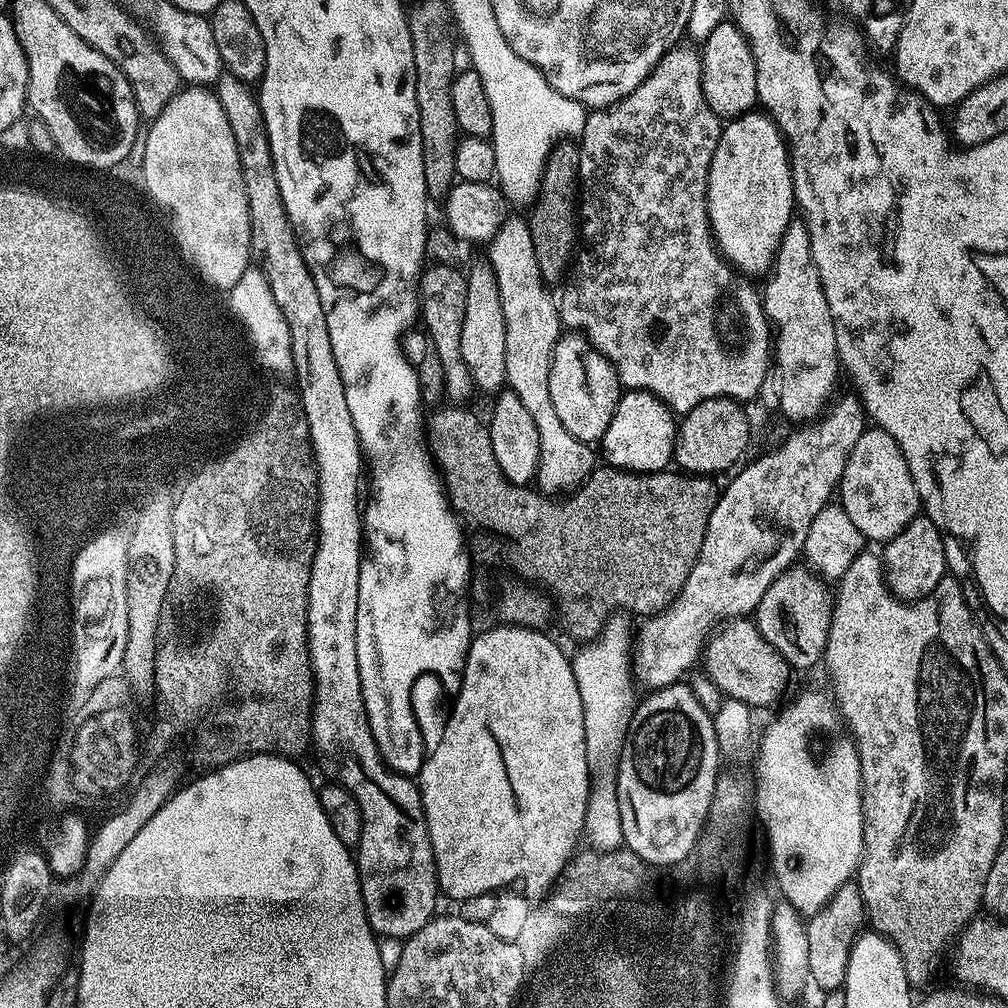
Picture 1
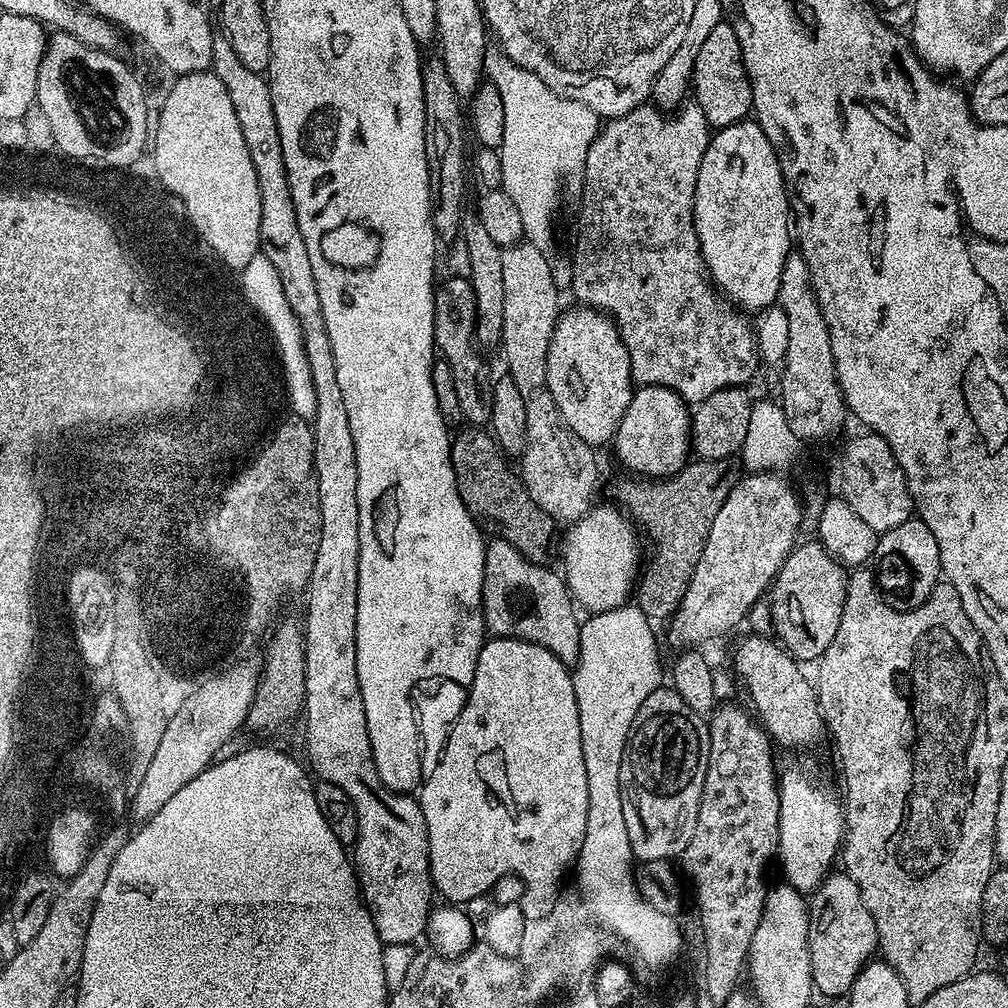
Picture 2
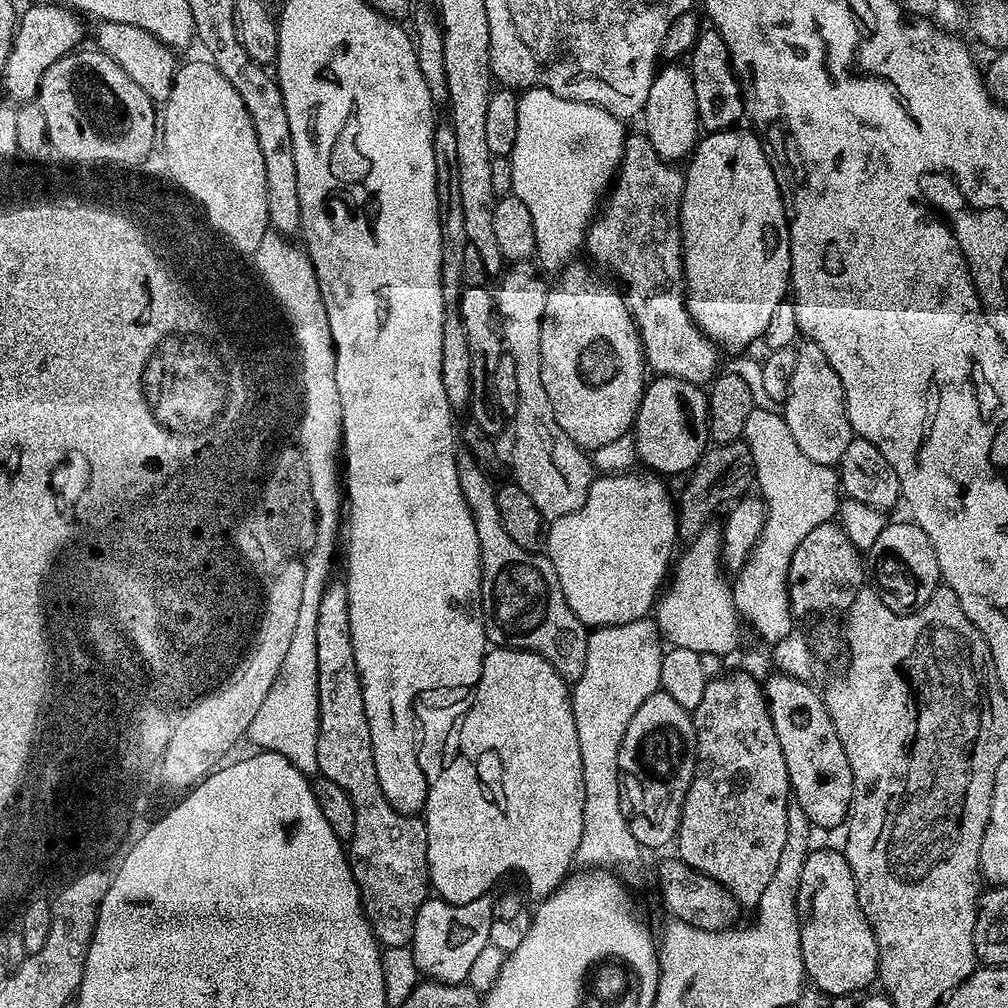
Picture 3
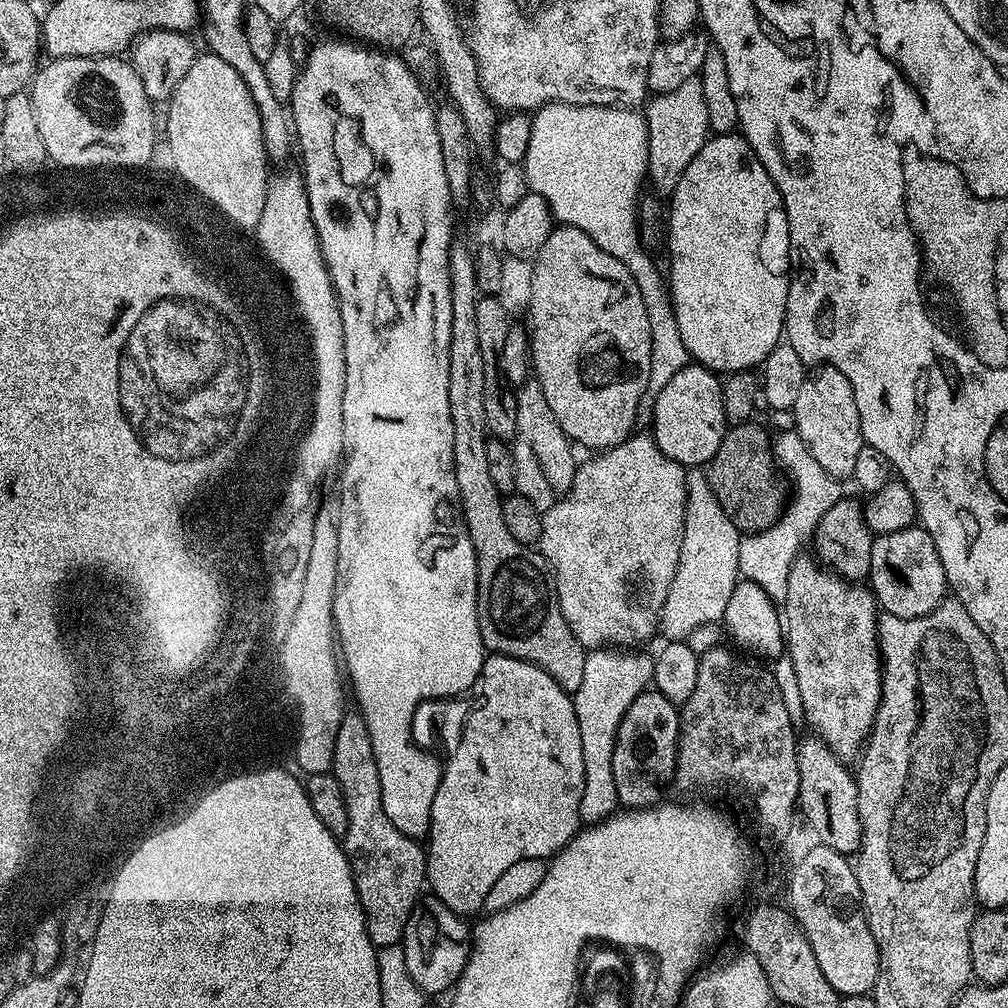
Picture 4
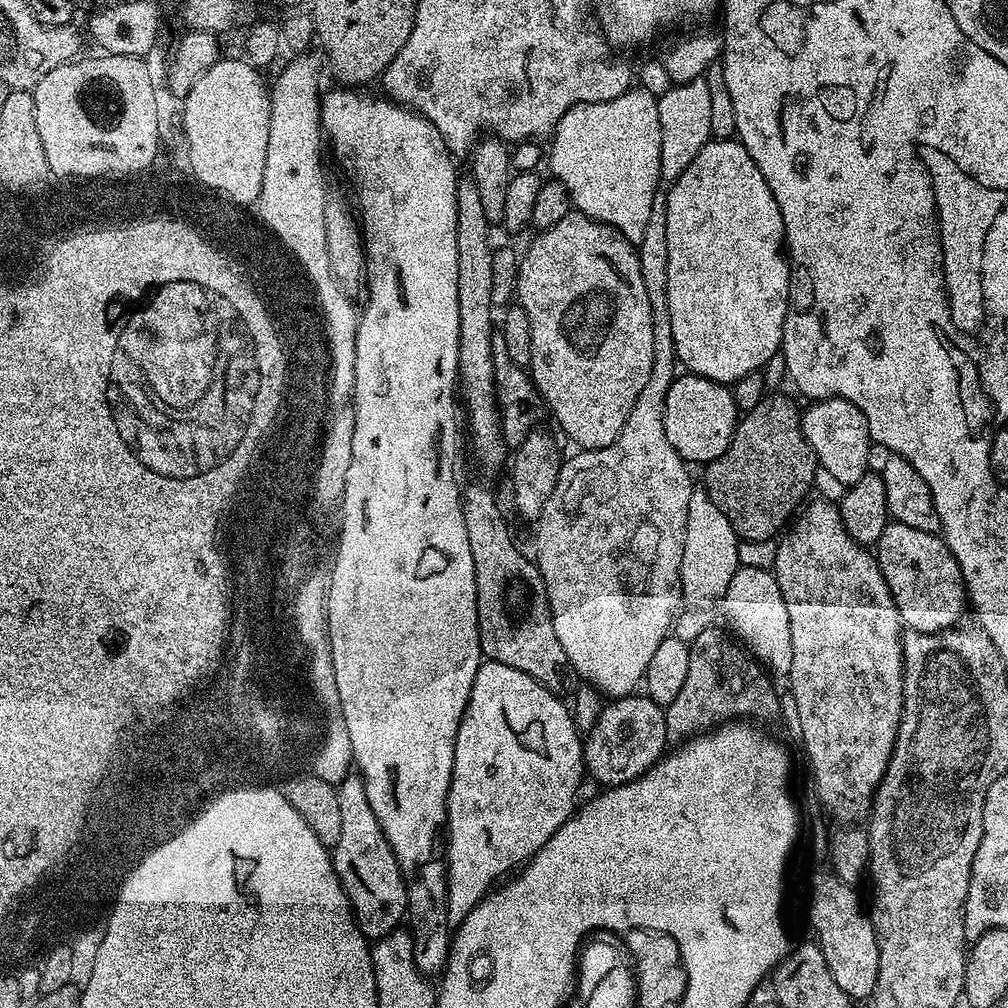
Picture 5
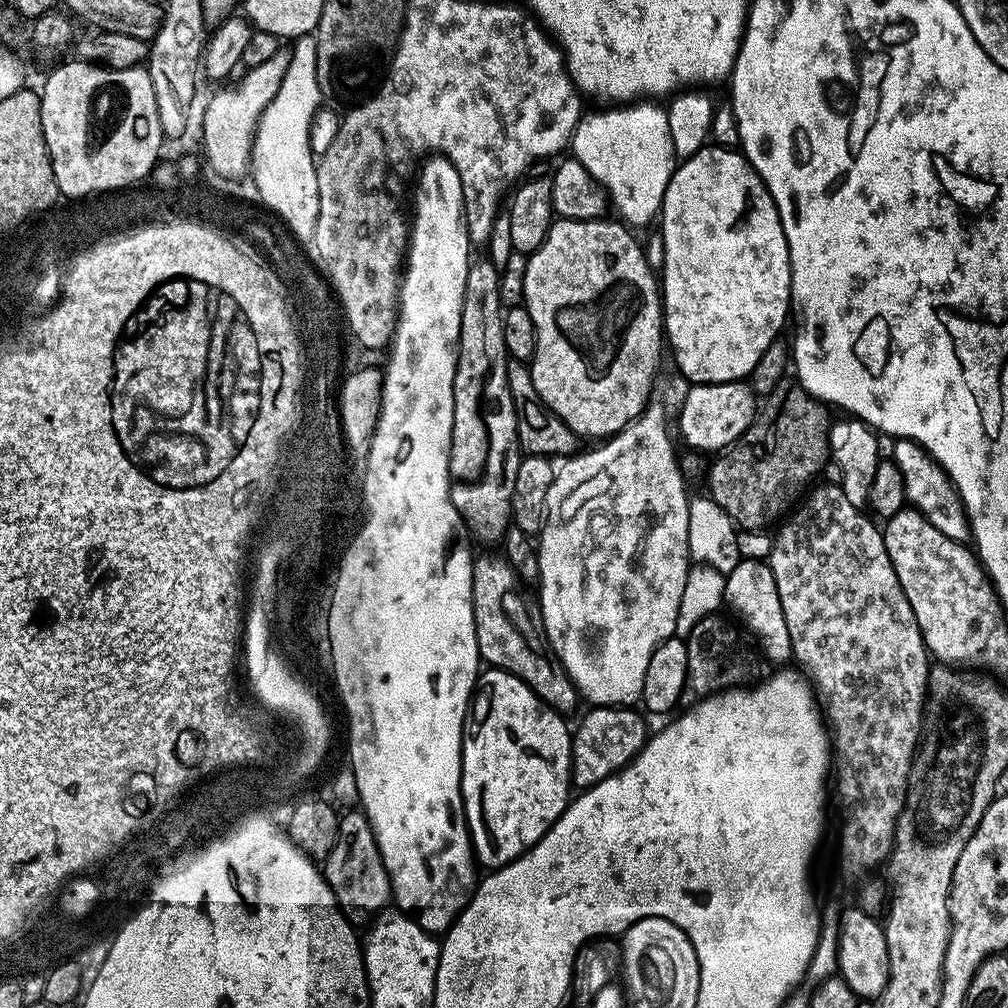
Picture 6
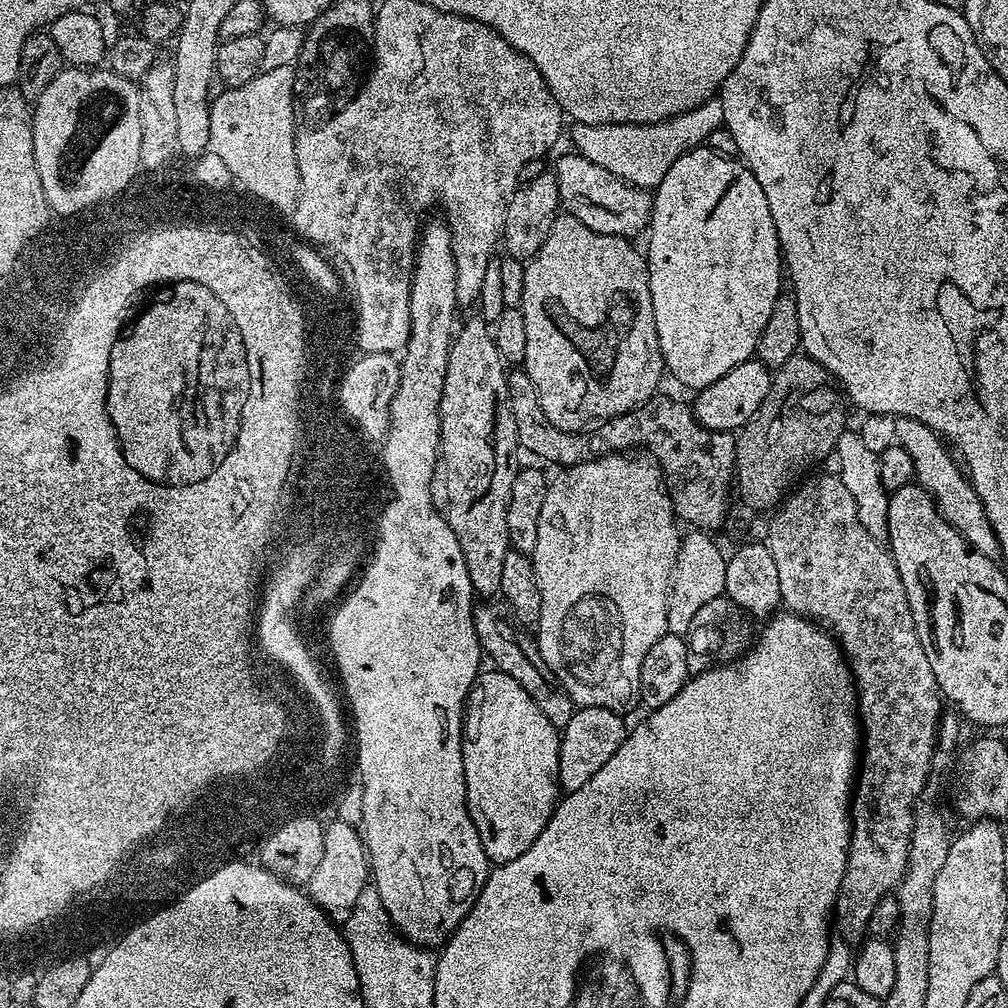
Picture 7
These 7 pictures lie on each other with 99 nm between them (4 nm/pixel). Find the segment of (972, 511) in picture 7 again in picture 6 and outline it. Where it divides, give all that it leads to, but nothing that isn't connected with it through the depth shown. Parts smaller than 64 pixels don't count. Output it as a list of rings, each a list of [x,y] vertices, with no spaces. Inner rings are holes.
[[[896,440],[891,459],[902,472],[902,486],[904,487],[904,499],[917,512],[921,512],[934,526],[934,530],[942,530],[946,538],[961,542],[969,539],[968,516],[960,501],[960,495],[956,487],[950,482],[950,478],[938,466],[938,462],[922,446],[918,446],[913,440]]]

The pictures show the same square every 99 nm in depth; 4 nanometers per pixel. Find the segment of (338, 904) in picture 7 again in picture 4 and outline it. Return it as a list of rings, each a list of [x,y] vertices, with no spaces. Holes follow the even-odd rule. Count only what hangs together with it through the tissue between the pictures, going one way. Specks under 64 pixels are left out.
[[[352,710],[344,715],[338,726],[338,734],[334,738],[332,747],[332,776],[342,786],[342,798],[346,798],[346,818],[348,829],[342,837],[342,847],[348,865],[354,878],[354,886],[358,890],[360,905],[364,911],[364,921],[368,933],[377,949],[400,944],[404,939],[406,922],[414,910],[416,901],[421,899],[422,891],[426,884],[426,852],[420,848],[413,837],[402,834],[390,818],[386,818],[386,810],[382,810],[382,790],[378,778],[378,762],[374,758],[374,746],[370,742],[370,734],[366,730],[366,722],[359,711]]]

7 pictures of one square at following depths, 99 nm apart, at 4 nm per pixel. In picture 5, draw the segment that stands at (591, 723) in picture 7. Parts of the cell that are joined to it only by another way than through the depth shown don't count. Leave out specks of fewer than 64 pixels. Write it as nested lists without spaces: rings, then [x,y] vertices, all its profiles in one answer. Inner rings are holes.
[[[647,694],[613,699],[601,707],[600,717],[592,728],[587,729],[582,743],[584,767],[589,777],[593,776],[600,786],[609,788],[628,784],[649,772],[669,747],[664,708],[655,704]]]

